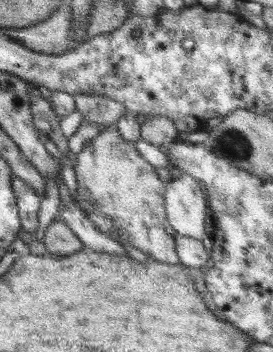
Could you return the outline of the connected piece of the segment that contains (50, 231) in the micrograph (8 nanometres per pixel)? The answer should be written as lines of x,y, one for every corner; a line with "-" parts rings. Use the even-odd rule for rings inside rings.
53,220
44,235
44,244
50,255
68,256
84,248
83,242
60,220

